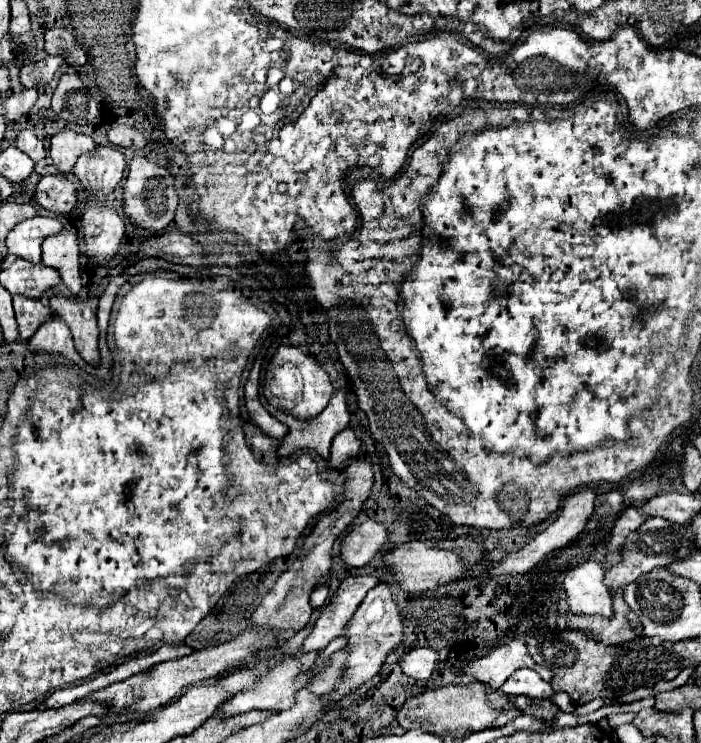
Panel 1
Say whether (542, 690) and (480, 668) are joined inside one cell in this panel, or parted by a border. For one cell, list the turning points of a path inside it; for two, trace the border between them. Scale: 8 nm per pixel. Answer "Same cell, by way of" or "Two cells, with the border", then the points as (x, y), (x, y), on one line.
Two cells, with the border (499, 689), (516, 670), (521, 670), (522, 668), (529, 668), (537, 672), (537, 675), (540, 675), (544, 682), (550, 683)

